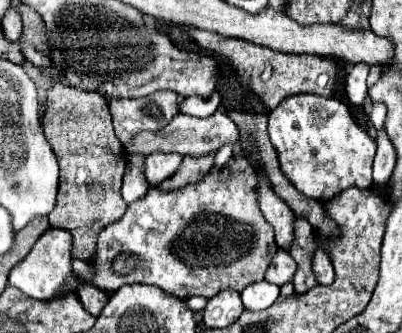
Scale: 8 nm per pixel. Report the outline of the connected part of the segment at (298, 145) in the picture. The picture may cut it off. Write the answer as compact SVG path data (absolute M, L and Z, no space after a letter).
M292 95L268 113L268 133L272 145L278 151L282 173L294 183L294 187L302 195L328 203L350 187L368 189L372 185L372 161L376 153L376 141L354 123L348 107L338 99L318 95Z

